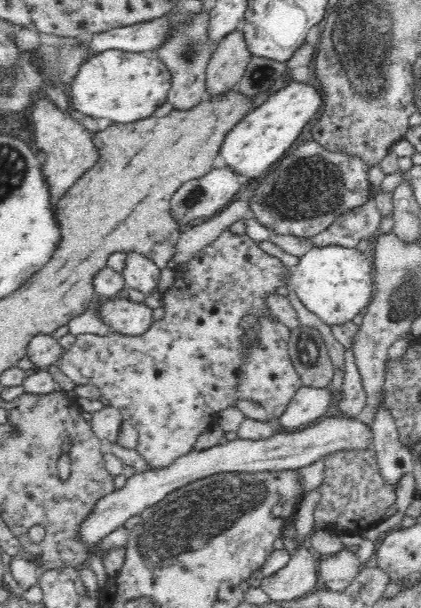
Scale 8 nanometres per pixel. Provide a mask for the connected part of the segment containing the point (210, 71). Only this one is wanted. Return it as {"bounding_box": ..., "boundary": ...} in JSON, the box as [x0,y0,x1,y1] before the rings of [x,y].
{"bounding_box":[206,28,253,96],"boundary":[[[235,28],[223,35],[206,67],[209,95],[221,96],[235,88],[253,58],[244,30]]]}

